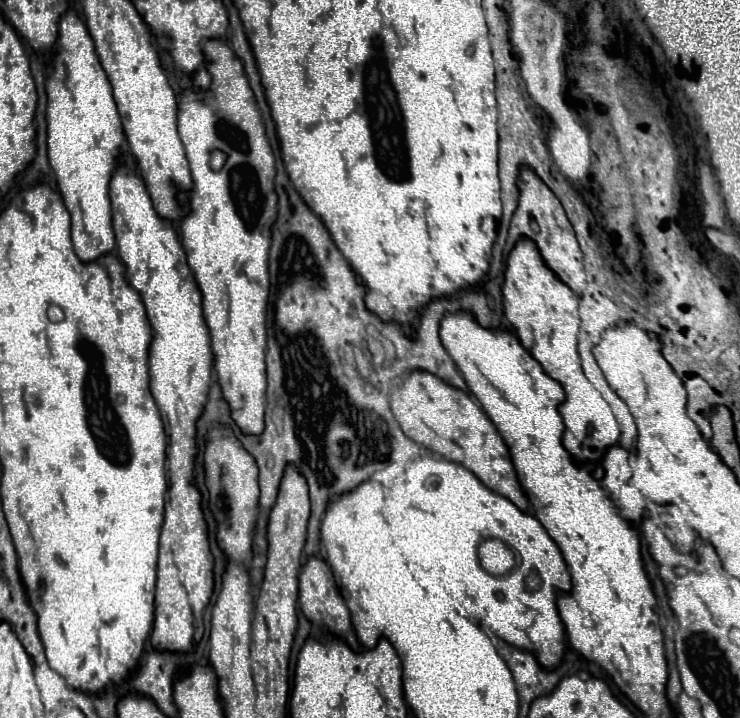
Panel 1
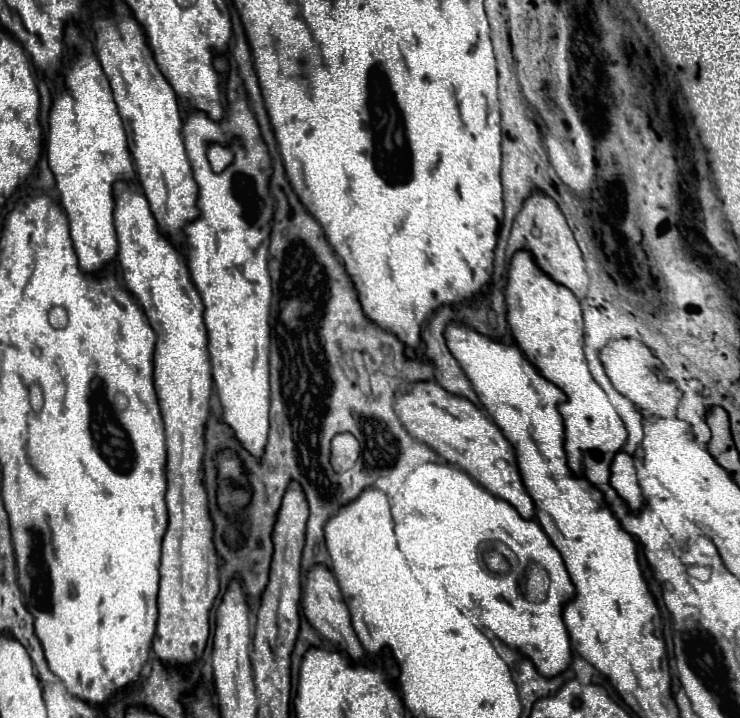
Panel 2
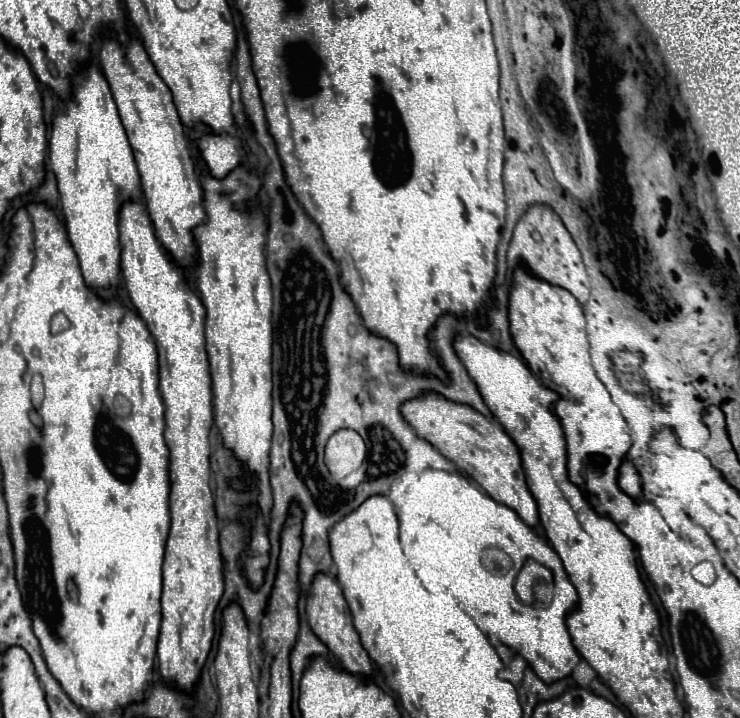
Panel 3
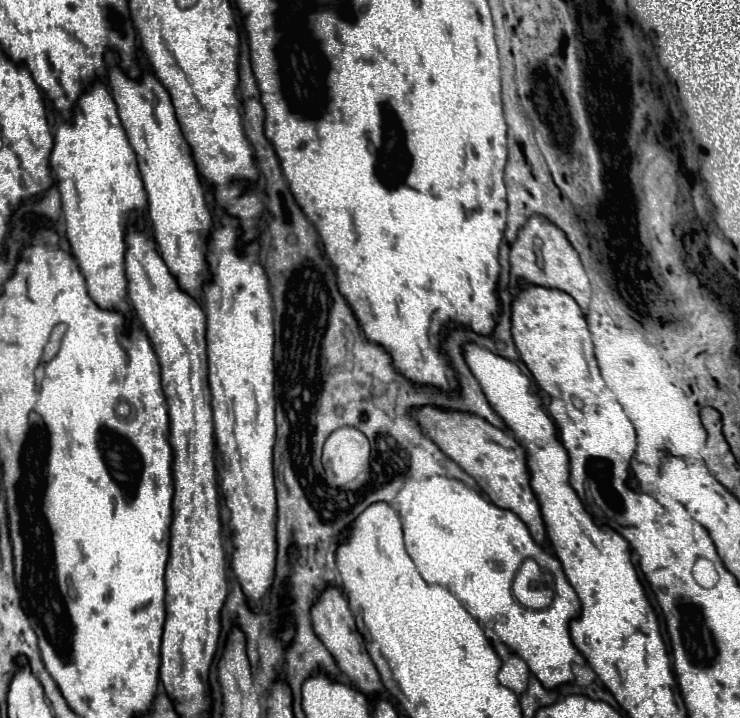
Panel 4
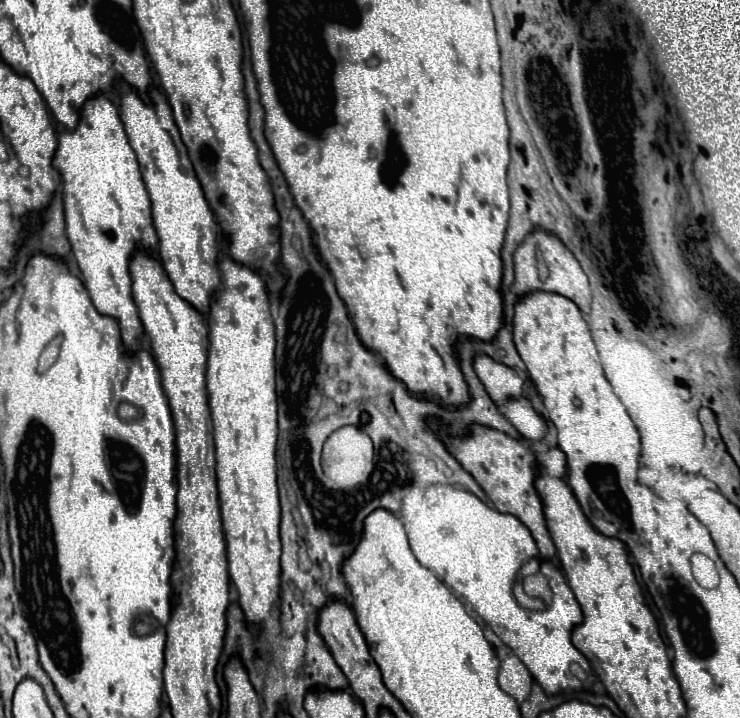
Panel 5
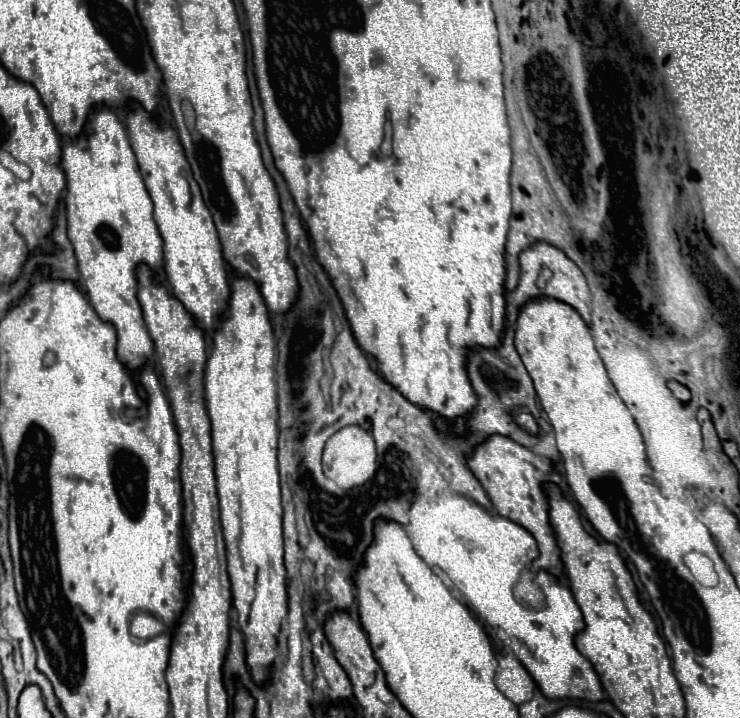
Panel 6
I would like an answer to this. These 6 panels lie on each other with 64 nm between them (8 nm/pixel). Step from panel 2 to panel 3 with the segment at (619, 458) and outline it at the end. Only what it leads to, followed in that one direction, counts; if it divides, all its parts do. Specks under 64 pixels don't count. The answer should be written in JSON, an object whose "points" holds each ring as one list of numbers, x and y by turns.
{"points":[[628,460,622,462,620,476,618,476,618,484,632,498,640,498,640,494,642,494,642,490,640,490,640,476,638,476,636,468,632,466,632,462,628,462]]}

